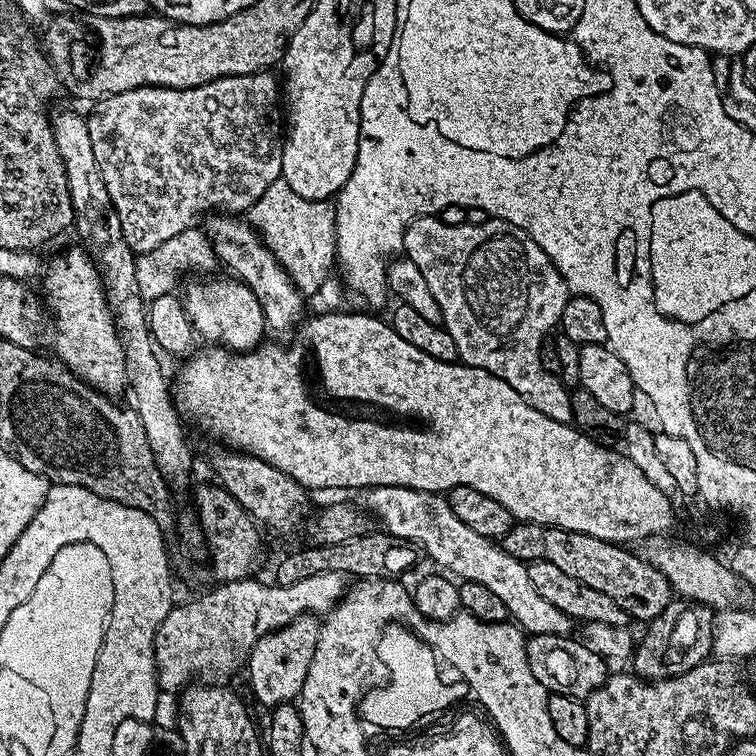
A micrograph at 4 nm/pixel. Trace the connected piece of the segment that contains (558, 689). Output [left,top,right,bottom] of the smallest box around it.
[526,634,610,700]

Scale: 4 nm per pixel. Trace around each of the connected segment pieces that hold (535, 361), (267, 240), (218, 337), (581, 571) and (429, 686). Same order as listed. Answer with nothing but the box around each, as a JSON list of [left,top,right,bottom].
[[403,216,572,424],[246,180,336,298],[182,278,266,352],[502,522,674,622],[358,620,473,736]]

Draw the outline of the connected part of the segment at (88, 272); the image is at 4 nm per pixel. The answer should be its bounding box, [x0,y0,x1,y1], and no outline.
[43,246,126,394]

